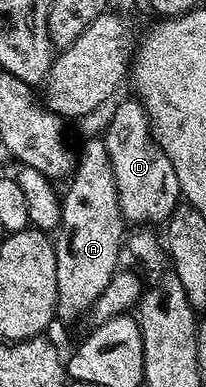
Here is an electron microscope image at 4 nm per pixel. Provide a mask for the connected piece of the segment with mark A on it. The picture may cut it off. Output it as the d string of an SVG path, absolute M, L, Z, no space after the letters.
M101 136L90 137L82 145L73 166L70 186L62 198L62 223L56 230L56 287L58 288L57 316L74 321L85 314L119 272L118 256L124 253L124 222L112 163L108 159L106 142Z

